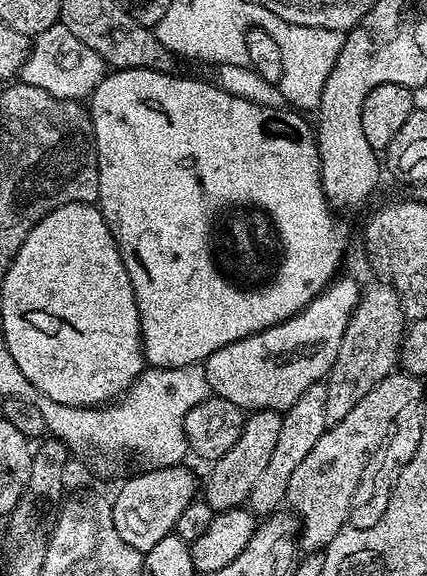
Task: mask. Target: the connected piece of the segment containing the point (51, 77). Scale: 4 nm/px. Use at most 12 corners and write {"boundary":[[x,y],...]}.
{"boundary":[[59,20],[32,39],[19,78],[85,100],[107,63]]}

